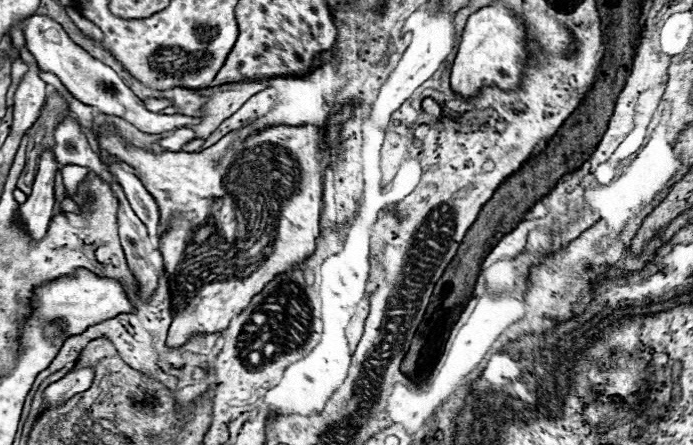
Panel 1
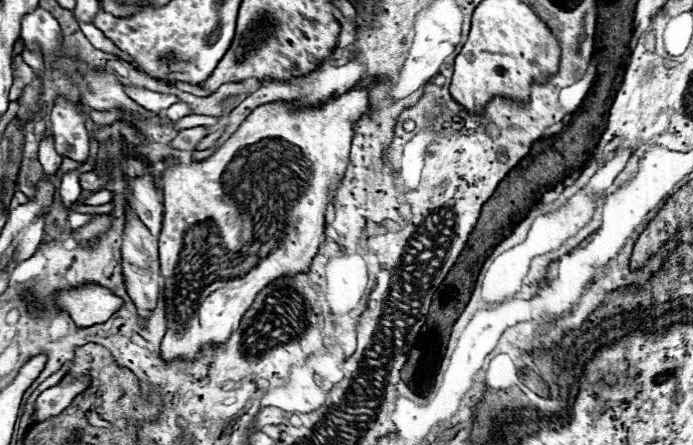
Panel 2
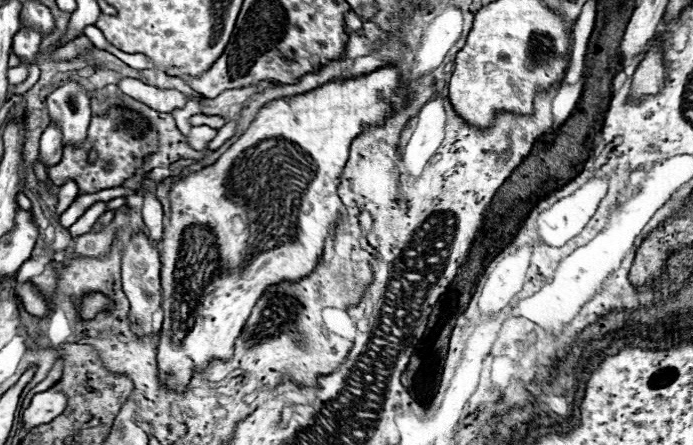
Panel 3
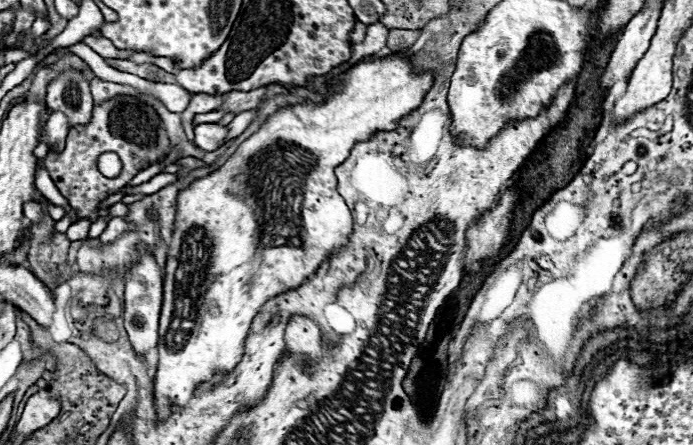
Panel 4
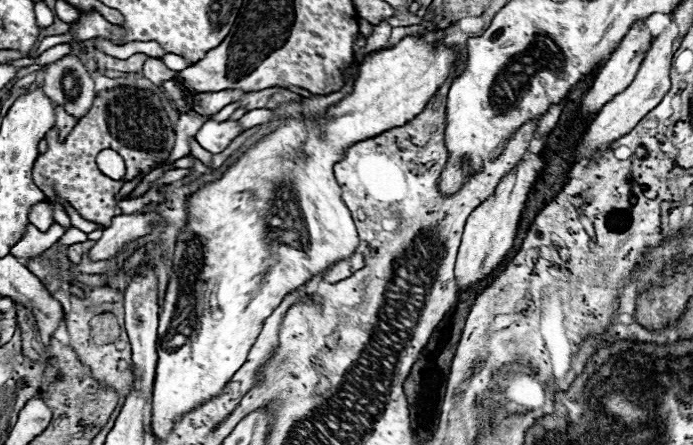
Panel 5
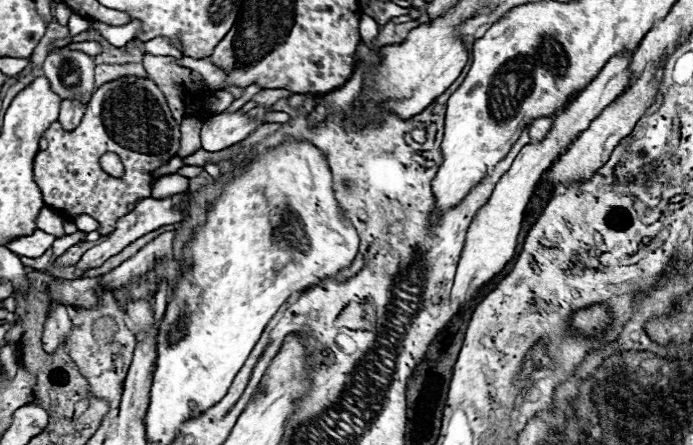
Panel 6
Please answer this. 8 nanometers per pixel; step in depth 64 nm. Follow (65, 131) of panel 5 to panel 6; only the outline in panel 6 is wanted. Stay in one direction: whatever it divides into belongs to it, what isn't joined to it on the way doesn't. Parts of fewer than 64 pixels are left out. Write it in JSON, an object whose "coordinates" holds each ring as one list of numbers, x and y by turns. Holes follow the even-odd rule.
{"coordinates":[[64,100,60,104,60,118,58,118,58,122,62,124,62,128,66,132,74,130,80,124,80,120,84,116,84,108,86,106,80,100]]}

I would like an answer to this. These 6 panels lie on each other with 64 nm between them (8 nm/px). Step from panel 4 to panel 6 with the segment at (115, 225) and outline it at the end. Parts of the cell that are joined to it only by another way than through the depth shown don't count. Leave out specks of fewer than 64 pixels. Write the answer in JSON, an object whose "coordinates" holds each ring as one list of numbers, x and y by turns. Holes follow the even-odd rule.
{"coordinates":[[180,194,170,196,170,198,166,198,166,200,146,198,146,200,140,202,130,214,118,218,114,232,106,234,104,242,100,242,100,244,96,244,94,248,90,248,90,250,82,256,82,260,76,264,76,278,80,278,80,276,82,276,86,270,90,270,90,268,98,268,98,266,102,266,108,258,112,258,114,254,120,254,130,242,138,240,140,236,144,236,144,234,148,234,148,232,152,232,152,230,158,230,160,226,168,226,168,224,176,224,176,222,180,222,180,220,182,220,182,214,174,210,174,206,180,204,180,202,182,202,182,196,180,196]]}

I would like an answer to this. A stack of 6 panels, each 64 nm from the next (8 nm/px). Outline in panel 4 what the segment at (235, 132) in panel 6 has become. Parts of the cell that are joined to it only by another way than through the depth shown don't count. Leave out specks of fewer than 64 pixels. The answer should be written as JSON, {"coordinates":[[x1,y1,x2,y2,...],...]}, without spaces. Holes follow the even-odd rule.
{"coordinates":[[198,124,194,128,194,142,198,148,206,152,216,150,224,136,226,136,226,126,220,124]]}

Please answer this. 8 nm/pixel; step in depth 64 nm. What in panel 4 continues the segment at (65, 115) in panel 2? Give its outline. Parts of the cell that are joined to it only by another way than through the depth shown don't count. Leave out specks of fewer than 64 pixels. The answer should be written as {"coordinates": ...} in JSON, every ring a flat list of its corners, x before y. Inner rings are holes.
{"coordinates":[[66,68,56,80,48,84,46,106,50,112,64,112,70,128,86,126,92,116,90,84,76,68]]}

